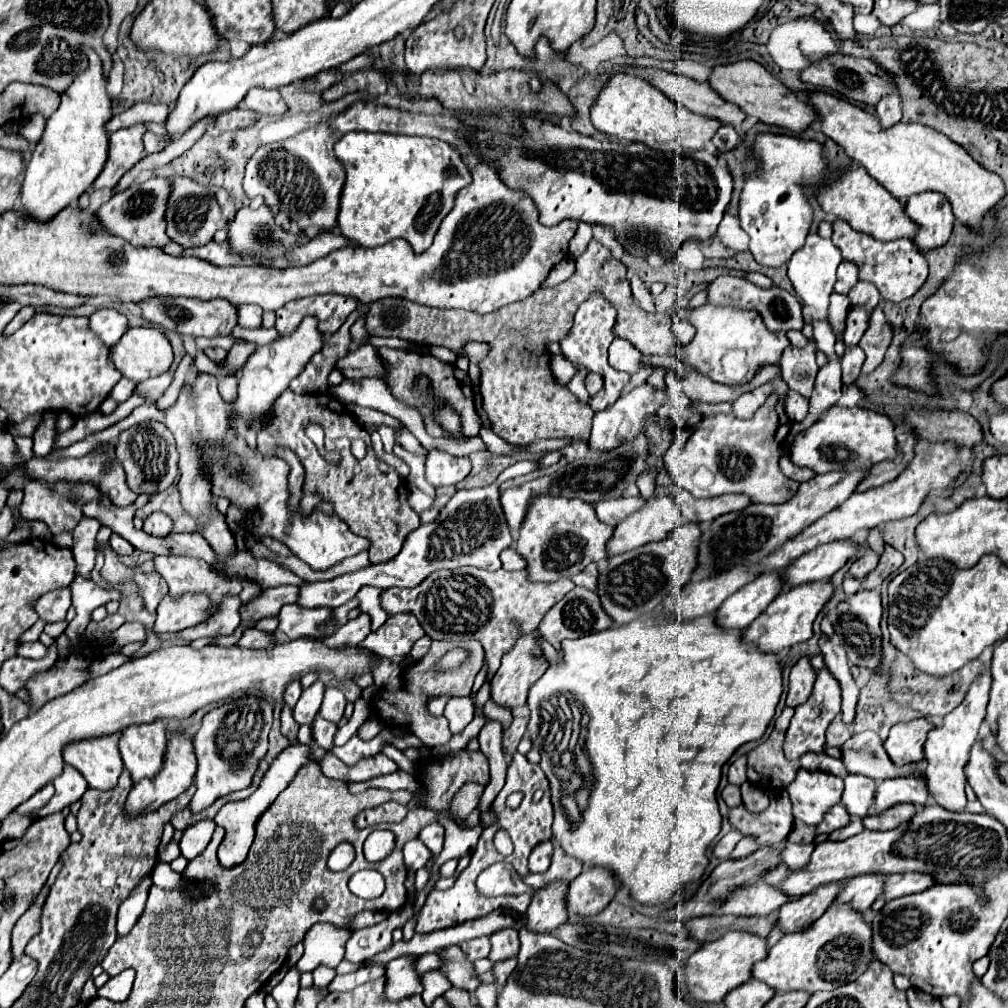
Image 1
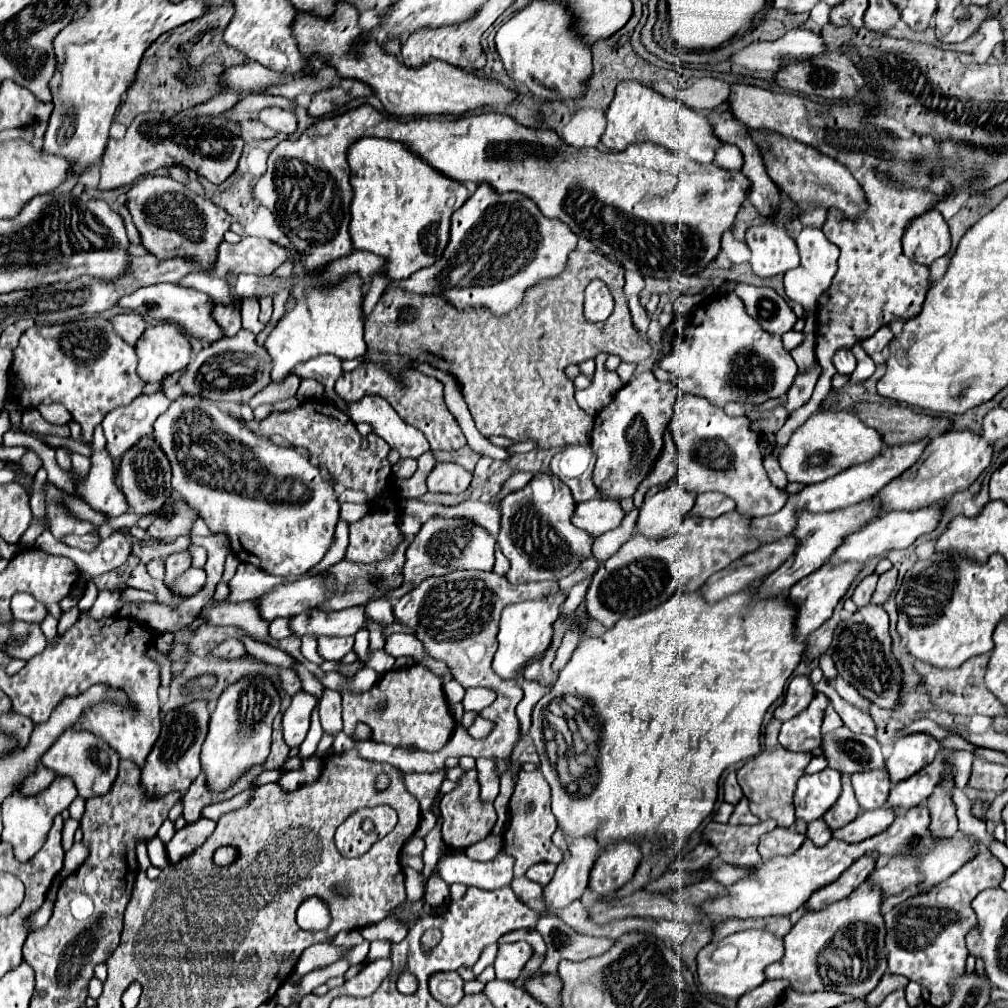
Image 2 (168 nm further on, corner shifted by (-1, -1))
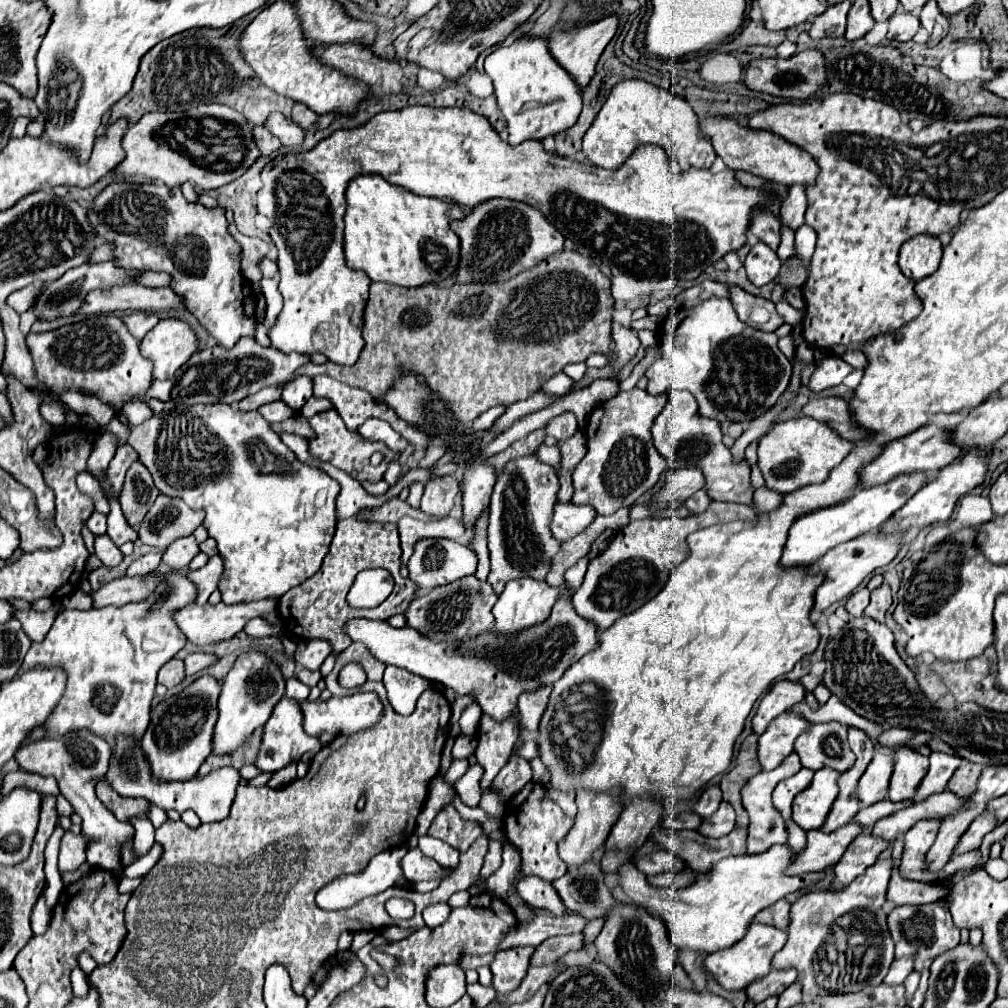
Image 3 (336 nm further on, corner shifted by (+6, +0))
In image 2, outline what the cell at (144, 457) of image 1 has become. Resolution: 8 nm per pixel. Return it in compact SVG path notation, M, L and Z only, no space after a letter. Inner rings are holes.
M143 437L133 449L129 449L129 453L125 453L119 467L119 485L129 501L131 511L137 515L155 513L167 501L171 495L171 465L153 437Z

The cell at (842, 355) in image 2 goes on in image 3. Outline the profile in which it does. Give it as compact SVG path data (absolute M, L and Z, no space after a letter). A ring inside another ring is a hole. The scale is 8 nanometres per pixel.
M826 356L816 366L816 372L812 374L808 388L814 390L814 392L820 392L820 390L838 386L850 372L852 372L852 366L848 362L844 362L838 356Z

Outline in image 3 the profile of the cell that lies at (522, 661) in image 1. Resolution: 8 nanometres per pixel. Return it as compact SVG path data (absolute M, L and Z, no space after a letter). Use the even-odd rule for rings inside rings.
M534 578L510 580L492 608L494 618L496 618L494 632L496 634L518 634L534 624L544 624L550 618L552 606L558 600L558 596L560 596L560 588L552 588L542 580L534 580Z

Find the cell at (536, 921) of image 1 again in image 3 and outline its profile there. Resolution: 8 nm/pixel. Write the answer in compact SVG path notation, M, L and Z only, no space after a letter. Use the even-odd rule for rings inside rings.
M578 790L576 804L578 804L578 814L574 818L574 826L570 828L566 838L558 844L560 858L568 864L568 868L576 868L576 866L582 866L588 860L592 860L594 852L598 848L602 848L610 828L614 826L614 820L618 820L618 816L622 812L622 808L618 808L618 804L614 804L614 800L610 800L610 792L590 794L586 790Z

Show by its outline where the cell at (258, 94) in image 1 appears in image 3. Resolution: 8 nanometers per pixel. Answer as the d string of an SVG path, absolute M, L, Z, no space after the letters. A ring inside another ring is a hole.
M272 112L264 124L284 146L298 146L302 144L304 132L298 124L294 124L290 118L286 118L280 112Z

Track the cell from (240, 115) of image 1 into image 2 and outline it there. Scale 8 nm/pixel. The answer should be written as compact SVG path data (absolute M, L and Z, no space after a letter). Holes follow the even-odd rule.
M243 121L241 123L241 137L245 143L257 143L263 139L271 139L277 133L269 127L265 127L261 121Z

